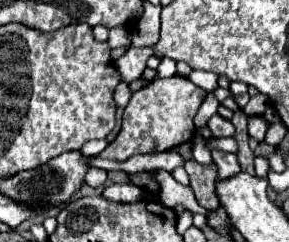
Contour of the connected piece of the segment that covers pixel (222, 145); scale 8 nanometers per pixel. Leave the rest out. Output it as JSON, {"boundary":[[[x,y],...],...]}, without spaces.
{"boundary":[[[227,137],[227,139],[211,139],[211,141],[205,141],[209,149],[221,149],[221,151],[231,151],[231,153],[237,153],[237,141],[233,137]]]}

